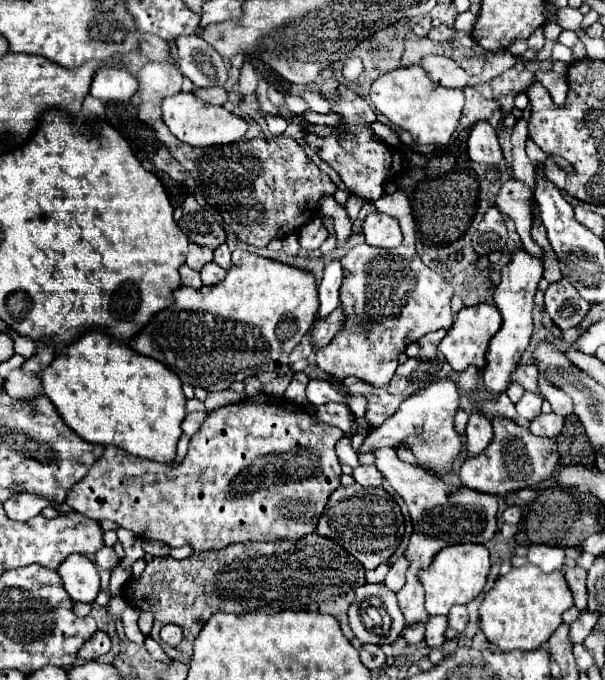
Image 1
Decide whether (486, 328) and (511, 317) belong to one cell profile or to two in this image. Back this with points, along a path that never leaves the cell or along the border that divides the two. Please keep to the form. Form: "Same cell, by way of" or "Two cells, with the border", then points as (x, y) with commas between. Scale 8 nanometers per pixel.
Two cells, with the border (481, 370), (485, 366), (485, 355), (490, 340), (500, 331), (500, 328), (502, 327), (502, 315), (500, 314), (498, 307), (495, 305)

